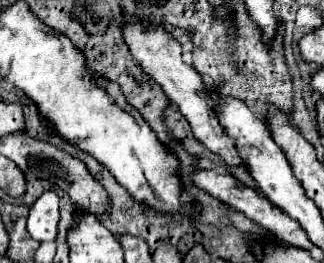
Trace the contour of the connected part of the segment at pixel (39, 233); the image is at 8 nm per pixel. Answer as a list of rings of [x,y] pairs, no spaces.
[[[48,189],[30,207],[28,233],[36,241],[54,241],[58,233],[58,221],[60,221],[58,195],[54,189]]]

